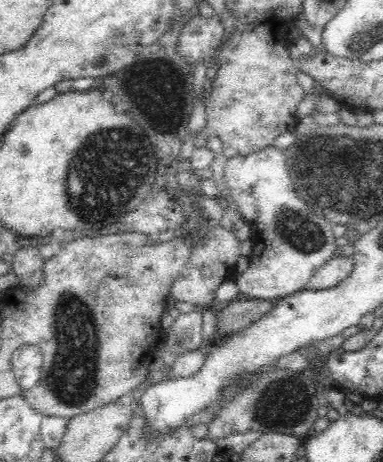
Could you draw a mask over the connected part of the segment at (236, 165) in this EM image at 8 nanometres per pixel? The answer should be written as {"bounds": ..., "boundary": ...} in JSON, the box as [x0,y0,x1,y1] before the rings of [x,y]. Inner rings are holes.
{"bounds":[213,145,338,300],"boundary":[[[270,145],[248,155],[228,158],[223,169],[223,180],[226,184],[226,199],[215,191],[213,196],[219,204],[226,208],[230,199],[236,205],[236,211],[250,225],[250,240],[253,250],[249,255],[249,266],[234,278],[238,285],[239,295],[261,300],[279,299],[304,290],[310,278],[326,261],[338,252],[338,241],[332,234],[333,224],[323,215],[318,215],[294,188],[290,168],[287,164],[286,149]]]}

